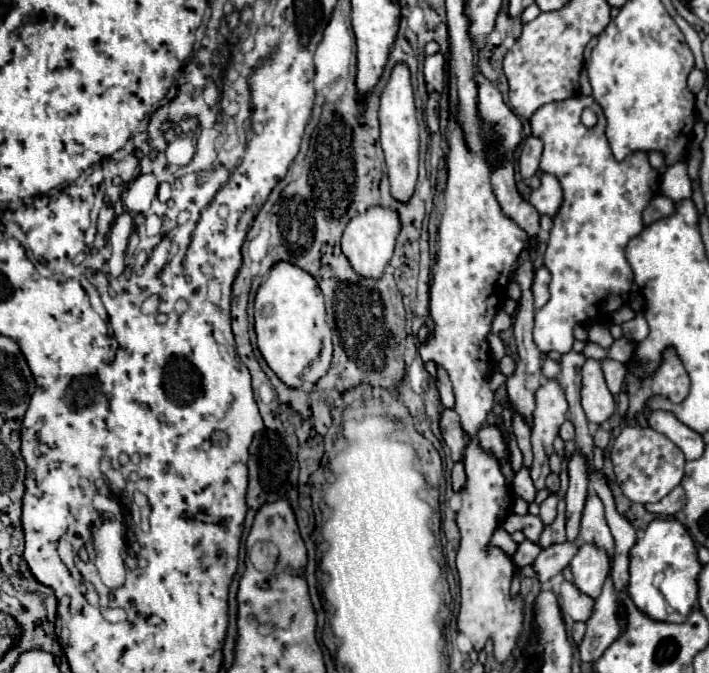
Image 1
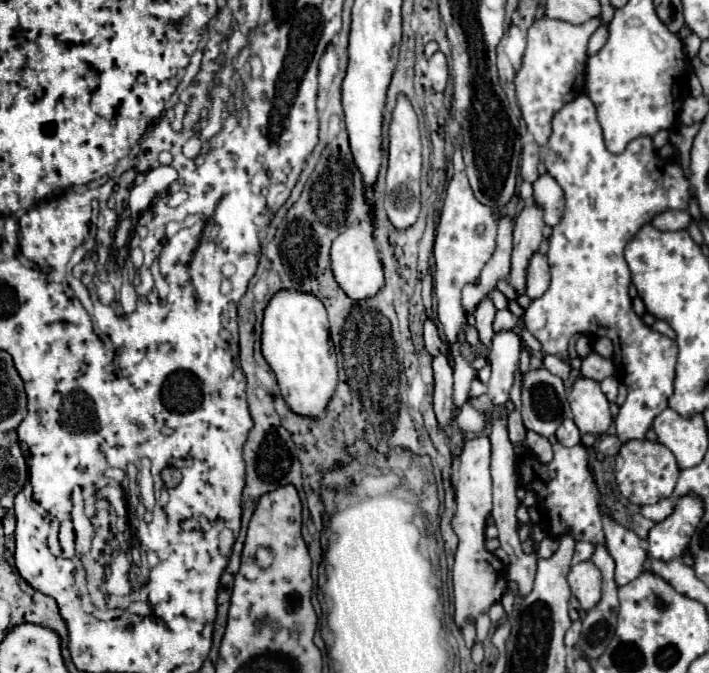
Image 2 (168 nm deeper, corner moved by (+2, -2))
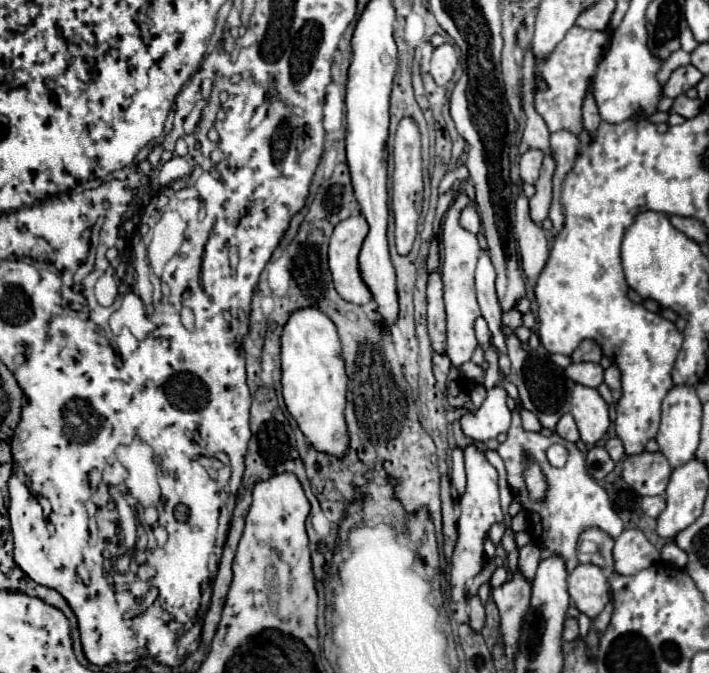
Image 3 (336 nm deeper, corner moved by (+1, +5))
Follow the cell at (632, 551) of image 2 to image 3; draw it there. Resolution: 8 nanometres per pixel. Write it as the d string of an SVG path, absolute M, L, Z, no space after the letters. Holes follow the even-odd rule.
M637 529L637 535L619 535L613 547L615 571L621 575L635 575L637 571L659 563L659 551L647 541L647 537Z

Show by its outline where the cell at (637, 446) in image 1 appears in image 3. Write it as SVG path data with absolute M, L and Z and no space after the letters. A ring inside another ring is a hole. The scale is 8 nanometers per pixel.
M641 451L637 455L625 455L623 479L637 495L663 495L671 479L673 467L661 451Z

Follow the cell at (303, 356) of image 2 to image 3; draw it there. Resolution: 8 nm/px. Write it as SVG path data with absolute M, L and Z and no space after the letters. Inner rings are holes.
M301 307L291 311L287 323L283 325L281 385L289 413L313 447L341 457L347 449L347 427L343 419L347 375L335 323L317 307Z

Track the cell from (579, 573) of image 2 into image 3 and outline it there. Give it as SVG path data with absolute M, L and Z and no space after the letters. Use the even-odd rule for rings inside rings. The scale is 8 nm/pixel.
M593 563L577 565L569 573L569 595L581 613L593 619L601 607L605 607L609 583L601 567Z

